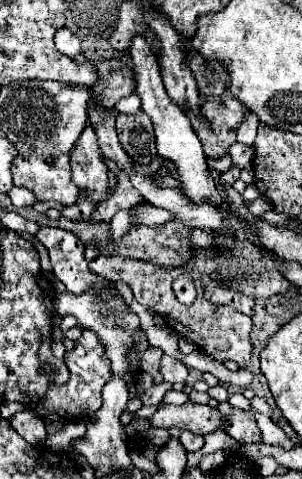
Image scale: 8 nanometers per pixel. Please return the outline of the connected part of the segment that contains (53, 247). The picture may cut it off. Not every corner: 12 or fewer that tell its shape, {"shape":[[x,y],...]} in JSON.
{"shape":[[40,225],[58,281],[70,293],[104,287],[94,283],[80,239]]}

